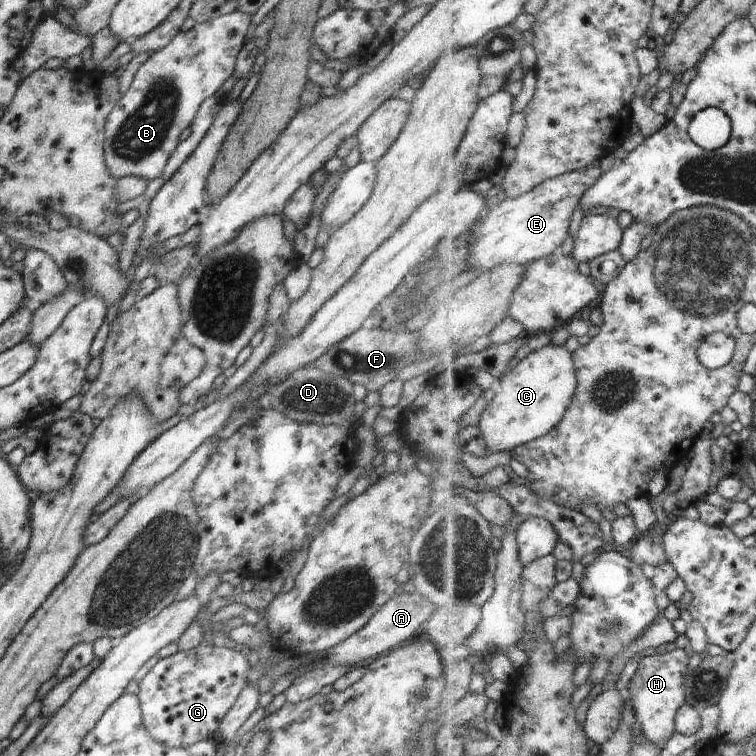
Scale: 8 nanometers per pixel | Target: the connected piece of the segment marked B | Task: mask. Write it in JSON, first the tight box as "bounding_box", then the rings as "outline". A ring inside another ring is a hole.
{"bounding_box":[102,11,251,182],"outline":[[[238,11],[223,14],[218,18],[196,23],[186,32],[180,31],[170,42],[154,52],[137,70],[129,91],[124,93],[105,124],[102,143],[104,160],[111,177],[116,180],[130,175],[145,178],[147,182],[158,178],[171,154],[178,146],[180,134],[190,127],[200,104],[214,96],[235,71],[237,54],[245,45],[251,15]]]}

